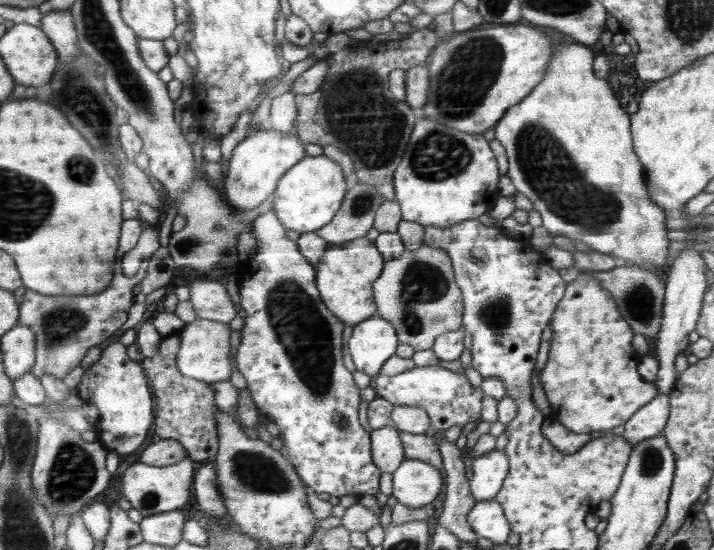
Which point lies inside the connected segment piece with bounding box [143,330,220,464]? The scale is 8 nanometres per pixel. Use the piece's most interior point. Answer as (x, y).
(187, 412)

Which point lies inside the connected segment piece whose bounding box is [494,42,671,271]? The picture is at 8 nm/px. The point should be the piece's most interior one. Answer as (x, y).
(570, 151)

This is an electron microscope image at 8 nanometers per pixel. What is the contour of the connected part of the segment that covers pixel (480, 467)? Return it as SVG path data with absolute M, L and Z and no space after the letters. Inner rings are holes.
M494 450L473 459L470 493L478 503L495 499L509 473L509 456L502 450Z

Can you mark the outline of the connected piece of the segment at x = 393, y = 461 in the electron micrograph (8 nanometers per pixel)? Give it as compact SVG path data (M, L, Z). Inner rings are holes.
M382 427L373 430L373 459L381 472L393 474L400 463L404 462L404 446L400 434L394 427Z

